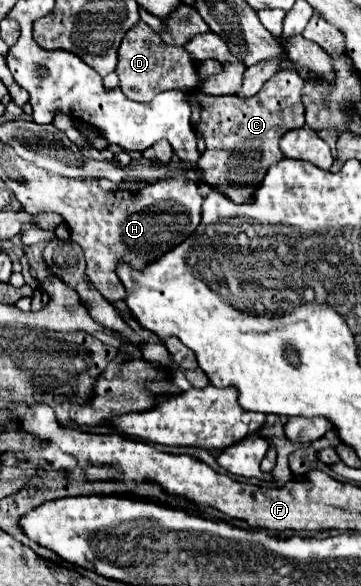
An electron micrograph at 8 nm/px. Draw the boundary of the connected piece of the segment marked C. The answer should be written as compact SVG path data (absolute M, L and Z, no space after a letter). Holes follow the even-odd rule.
M284 69L264 83L264 87L250 99L240 99L236 95L210 97L210 105L204 105L204 111L194 111L194 133L206 139L206 151L196 163L198 181L220 189L220 193L224 193L230 201L252 201L256 185L260 185L264 173L270 165L282 159L278 149L280 137L286 131L304 127L302 87L304 81L298 73ZM234 163L252 163L252 171L234 171Z

